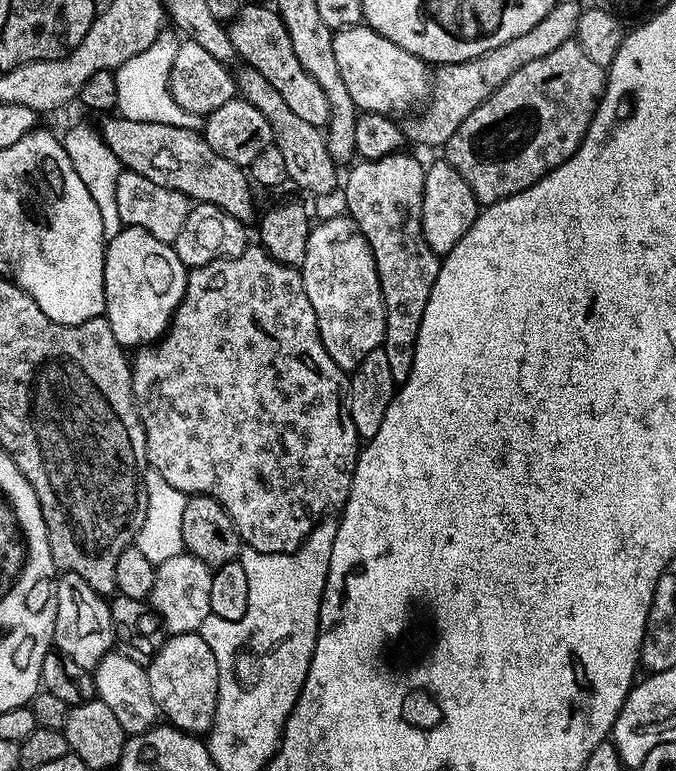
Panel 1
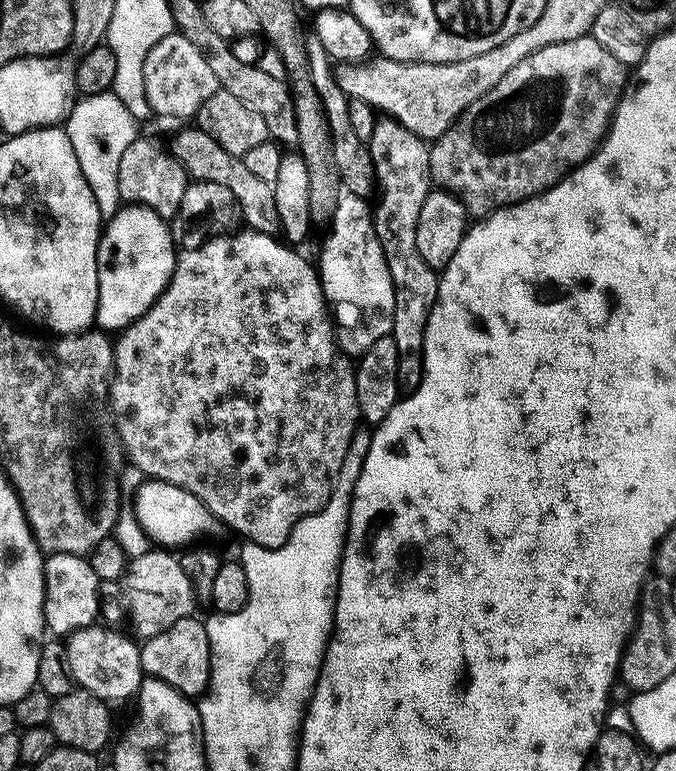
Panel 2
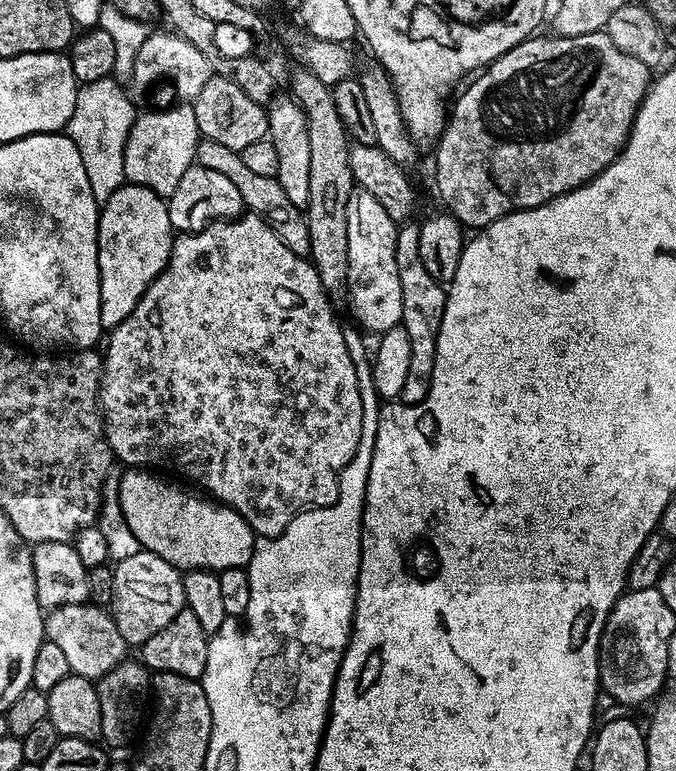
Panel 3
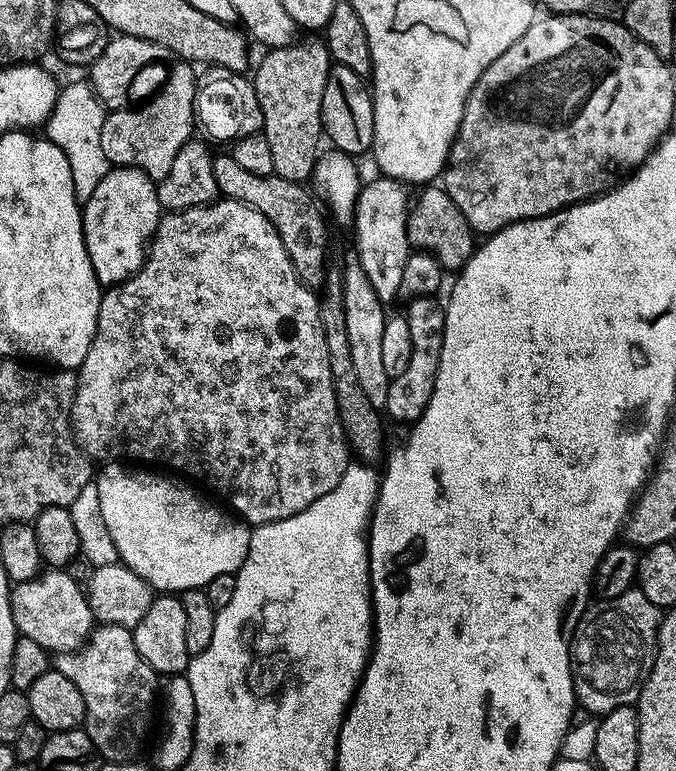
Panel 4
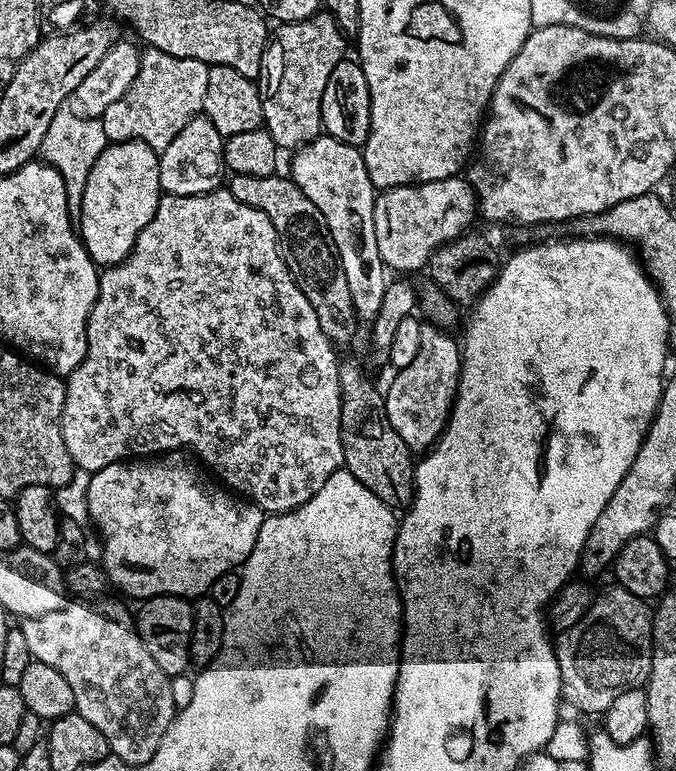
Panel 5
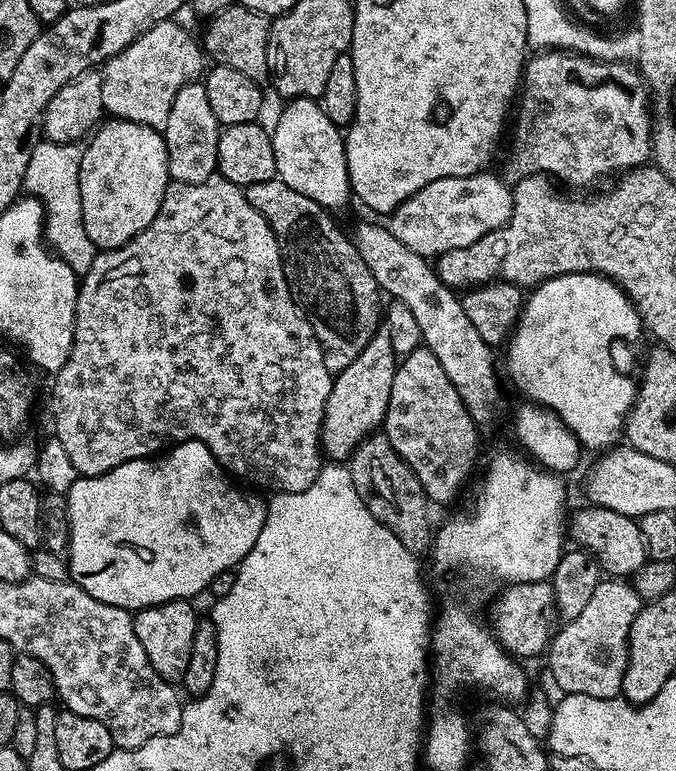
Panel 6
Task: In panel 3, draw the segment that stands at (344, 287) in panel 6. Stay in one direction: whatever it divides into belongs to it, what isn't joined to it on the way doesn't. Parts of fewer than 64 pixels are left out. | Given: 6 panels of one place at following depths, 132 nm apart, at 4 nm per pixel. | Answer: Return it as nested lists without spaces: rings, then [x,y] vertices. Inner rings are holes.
[[[201,139],[197,144],[195,163],[206,166],[206,170],[214,170],[217,174],[230,178],[230,182],[238,186],[238,194],[242,194],[245,209],[249,213],[262,214],[264,219],[271,224],[272,229],[283,238],[287,248],[294,250],[294,254],[305,258],[310,257],[310,234],[305,213],[296,208],[294,202],[290,202],[290,198],[286,198],[286,190],[282,190],[275,176],[254,174],[248,169],[246,162],[242,162],[239,152],[230,150],[230,146],[222,146],[222,142],[213,140]]]

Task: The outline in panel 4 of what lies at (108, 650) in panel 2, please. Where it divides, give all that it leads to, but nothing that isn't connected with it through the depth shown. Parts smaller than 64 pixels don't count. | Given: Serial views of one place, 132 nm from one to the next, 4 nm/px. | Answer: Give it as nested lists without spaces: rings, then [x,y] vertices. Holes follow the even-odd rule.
[[[44,570],[33,580],[21,580],[11,589],[12,617],[16,623],[16,630],[20,636],[34,638],[49,653],[74,652],[92,634],[94,617],[85,589],[76,584],[64,570]]]

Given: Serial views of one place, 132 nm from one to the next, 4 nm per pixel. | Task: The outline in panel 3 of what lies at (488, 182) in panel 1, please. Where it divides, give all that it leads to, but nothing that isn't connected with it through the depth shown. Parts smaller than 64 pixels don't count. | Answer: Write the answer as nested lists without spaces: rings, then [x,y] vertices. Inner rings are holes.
[[[607,31],[578,34],[578,38],[556,36],[551,38],[552,40],[539,36],[523,40],[518,46],[514,46],[509,52],[492,61],[475,77],[477,80],[457,98],[456,105],[453,108],[451,105],[444,132],[434,145],[434,151],[436,151],[436,192],[440,195],[441,202],[445,204],[441,205],[455,216],[465,229],[483,230],[506,214],[542,206],[556,196],[573,192],[575,188],[580,188],[588,183],[593,176],[606,170],[606,166],[610,166],[610,162],[624,149],[632,121],[636,119],[636,110],[650,87],[649,65],[638,62],[638,58],[632,58],[630,54],[618,50],[618,46],[614,46]]]

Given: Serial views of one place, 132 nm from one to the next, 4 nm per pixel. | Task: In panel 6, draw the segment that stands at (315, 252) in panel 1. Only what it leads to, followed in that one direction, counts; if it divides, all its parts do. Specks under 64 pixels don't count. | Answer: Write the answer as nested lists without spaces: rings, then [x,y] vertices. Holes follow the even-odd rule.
[[[491,171],[476,172],[473,176],[451,176],[438,178],[422,190],[418,190],[406,202],[402,202],[390,214],[390,227],[394,238],[402,242],[402,246],[410,246],[414,254],[425,258],[435,258],[444,252],[458,250],[462,246],[470,246],[470,242],[478,242],[490,230],[502,226],[512,217],[512,188],[504,185],[496,176],[491,176]]]

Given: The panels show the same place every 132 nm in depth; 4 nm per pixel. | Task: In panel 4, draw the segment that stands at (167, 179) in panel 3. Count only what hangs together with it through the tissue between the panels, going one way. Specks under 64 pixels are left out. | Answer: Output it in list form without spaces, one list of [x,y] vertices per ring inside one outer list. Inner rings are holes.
[[[176,62],[156,97],[141,108],[125,107],[112,110],[102,122],[102,154],[106,154],[109,165],[137,168],[151,180],[162,181],[170,174],[174,158],[182,146],[193,139],[196,122],[196,81],[197,73],[188,62]]]

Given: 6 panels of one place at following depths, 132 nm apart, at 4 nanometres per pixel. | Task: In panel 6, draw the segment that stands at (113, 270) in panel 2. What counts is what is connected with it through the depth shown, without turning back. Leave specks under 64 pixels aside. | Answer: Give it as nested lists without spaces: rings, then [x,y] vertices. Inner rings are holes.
[[[115,118],[109,119],[107,122],[101,123],[91,133],[82,154],[82,166],[80,167],[82,218],[93,245],[100,250],[121,248],[142,230],[146,230],[146,226],[150,226],[150,222],[154,222],[164,201],[164,191],[168,189],[170,183],[168,151],[164,145],[163,135],[157,129],[142,126],[138,122]]]

